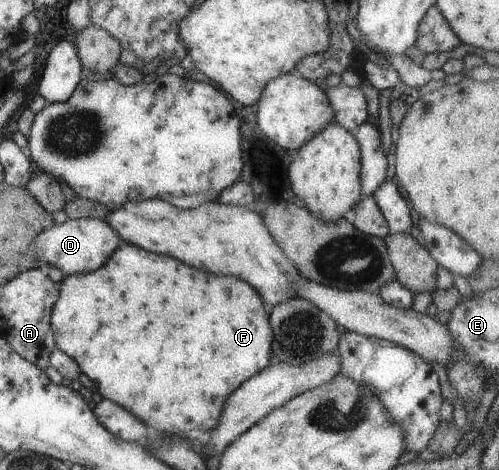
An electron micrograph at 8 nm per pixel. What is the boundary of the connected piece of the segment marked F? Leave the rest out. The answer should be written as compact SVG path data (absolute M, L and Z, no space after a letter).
M121 241L105 265L91 273L69 275L60 282L59 290L59 299L53 307L50 318L56 347L77 363L81 373L95 383L94 389L102 395L103 399L117 403L161 435L181 436L193 430L209 432L215 429L219 425L219 417L227 397L239 385L266 369L271 361L269 358L272 353L274 334L268 319L269 310L264 306L261 297L257 295L257 291L249 283L237 277L211 275L205 271L197 271L177 259L157 255Z

